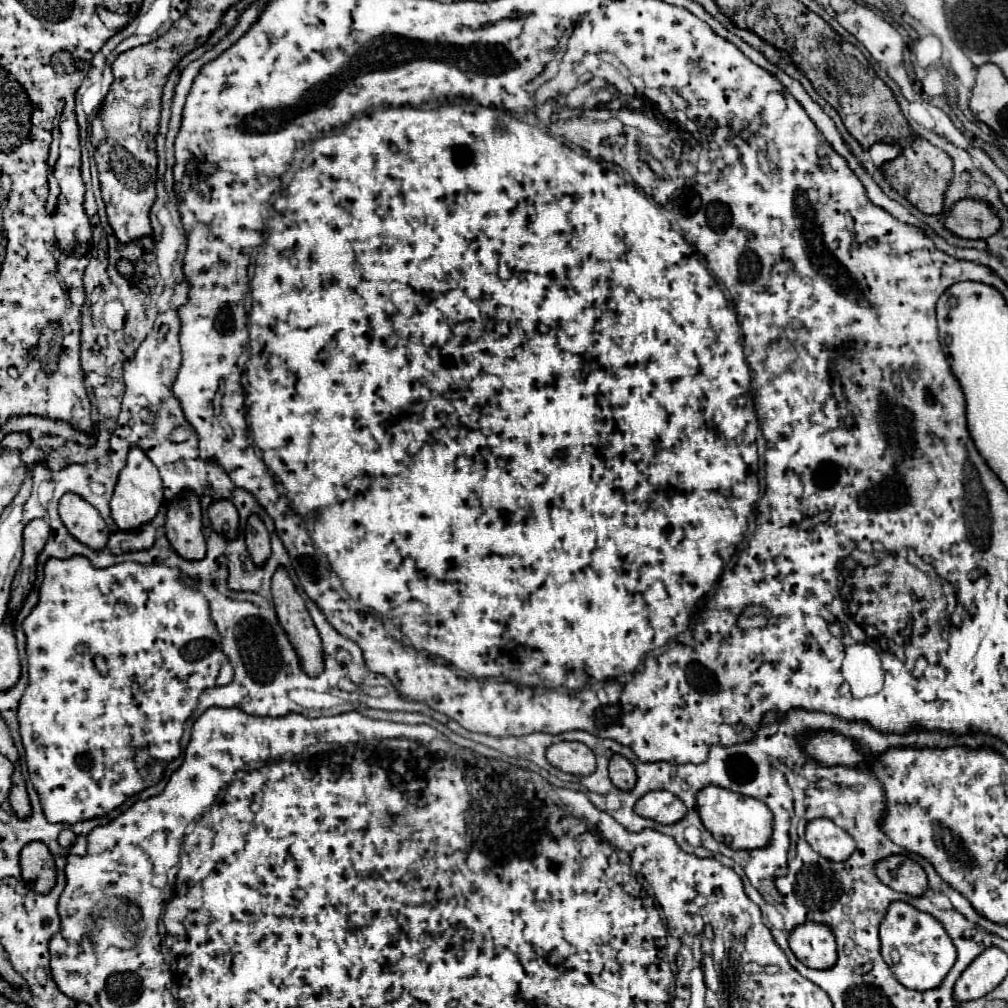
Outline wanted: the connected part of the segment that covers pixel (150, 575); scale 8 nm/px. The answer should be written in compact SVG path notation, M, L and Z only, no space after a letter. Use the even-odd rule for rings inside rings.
M74 555L68 559L52 557L46 563L44 581L40 585L40 599L22 623L24 633L26 633L26 655L28 655L28 675L30 677L28 677L28 687L18 703L18 721L20 721L22 745L26 749L30 781L32 781L34 789L38 791L44 815L50 823L78 823L78 821L86 821L86 819L94 819L94 817L104 817L108 811L122 805L128 797L146 789L146 779L140 775L140 771L136 767L136 751L146 749L148 757L160 761L162 765L176 759L180 755L180 737L184 731L184 729L178 729L180 727L178 723L184 723L192 715L192 711L198 705L198 697L204 689L228 685L232 681L234 669L220 647L220 633L218 633L216 625L212 623L208 601L194 587L196 587L196 579L182 579L180 569L158 565L158 563L146 565L146 563L126 561L126 563L106 567L106 569L96 569L82 555ZM96 655L104 657L106 673L100 673L96 669L96 663L94 663Z

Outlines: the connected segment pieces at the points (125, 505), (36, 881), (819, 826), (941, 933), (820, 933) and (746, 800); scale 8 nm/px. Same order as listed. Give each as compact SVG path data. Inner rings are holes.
M136 445L130 447L128 457L126 457L126 465L124 465L122 473L118 475L114 495L112 495L112 501L110 501L112 519L124 531L136 529L136 527L140 527L140 525L144 525L144 523L148 523L156 517L162 501L164 501L162 479L158 475L156 465L148 459L148 455L140 447L136 447Z
M32 841L24 845L20 853L20 869L26 885L40 895L48 893L56 883L54 859L44 843Z
M814 819L806 825L808 845L830 861L846 861L854 849L854 839L830 819Z
M892 901L888 905L886 915L880 923L880 941L882 941L884 961L890 965L896 979L908 989L916 989L916 991L936 989L956 961L956 947L952 943L952 937L946 933L944 925L934 915L918 911L906 901ZM892 949L900 953L898 965L890 961Z
M806 921L790 933L792 953L812 969L828 969L836 961L836 941L828 925Z
M708 785L696 793L696 807L704 827L712 833L712 837L732 849L758 849L770 841L772 813L762 801L754 797L746 797L718 785Z

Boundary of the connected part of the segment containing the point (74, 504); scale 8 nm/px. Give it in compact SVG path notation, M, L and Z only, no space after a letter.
M64 493L60 499L60 519L66 529L90 549L104 549L108 543L108 525L102 515L76 493Z

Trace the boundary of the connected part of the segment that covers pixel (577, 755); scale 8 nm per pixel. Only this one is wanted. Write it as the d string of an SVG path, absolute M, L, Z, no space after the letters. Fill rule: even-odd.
M560 741L550 745L550 749L546 749L546 759L552 767L572 775L590 775L596 769L594 753L578 741Z

